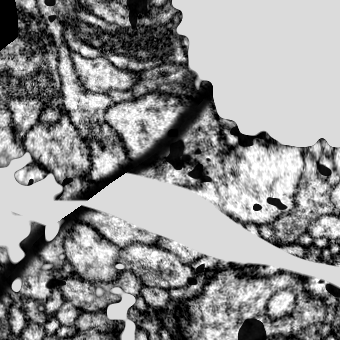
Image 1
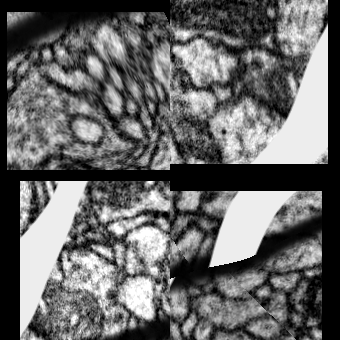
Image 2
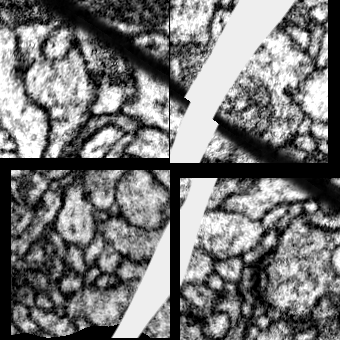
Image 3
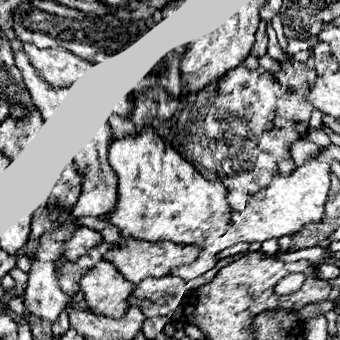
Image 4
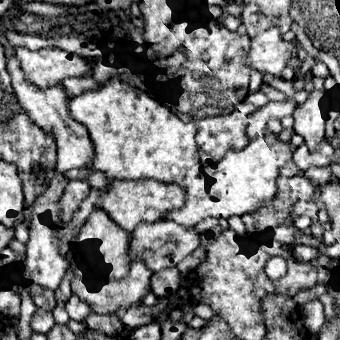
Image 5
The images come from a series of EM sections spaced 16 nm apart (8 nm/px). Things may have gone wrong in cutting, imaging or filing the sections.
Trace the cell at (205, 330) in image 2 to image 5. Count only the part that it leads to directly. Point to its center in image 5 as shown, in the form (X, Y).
(76, 309)

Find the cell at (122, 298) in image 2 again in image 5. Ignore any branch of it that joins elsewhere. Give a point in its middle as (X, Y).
(269, 53)

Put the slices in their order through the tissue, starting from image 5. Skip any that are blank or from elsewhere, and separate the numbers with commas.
5, 4, 1, 3, 2

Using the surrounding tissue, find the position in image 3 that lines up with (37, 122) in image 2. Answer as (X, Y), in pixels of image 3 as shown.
(308, 269)

